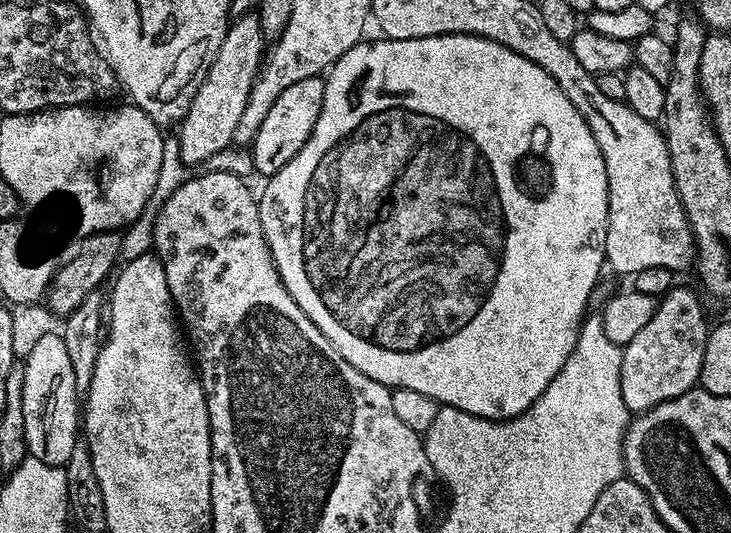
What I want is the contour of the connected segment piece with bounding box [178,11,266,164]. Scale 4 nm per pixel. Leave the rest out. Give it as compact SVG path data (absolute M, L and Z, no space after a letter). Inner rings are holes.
M255 11L239 16L229 23L227 34L218 53L208 67L187 114L178 126L180 158L186 164L198 164L222 151L233 143L234 130L249 101L253 82L259 76L266 54L266 37L261 30L260 18Z

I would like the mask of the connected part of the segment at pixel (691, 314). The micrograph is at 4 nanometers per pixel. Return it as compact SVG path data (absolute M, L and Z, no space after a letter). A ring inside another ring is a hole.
M673 286L665 296L659 297L654 318L630 338L630 342L623 345L624 357L622 358L622 398L626 402L629 413L639 414L649 412L654 406L666 402L670 398L678 398L686 394L691 388L697 387L702 370L702 358L706 354L706 342L710 323L704 317L704 308L696 297L692 288Z

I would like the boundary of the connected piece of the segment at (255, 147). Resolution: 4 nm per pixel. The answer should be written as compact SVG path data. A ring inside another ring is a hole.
M320 76L302 78L302 82L294 82L294 86L286 86L274 106L266 114L262 126L258 126L258 134L253 138L250 145L252 151L252 164L261 172L264 178L273 176L310 138L314 130L314 122L318 122L318 114L322 110L322 98L324 97L324 80Z

